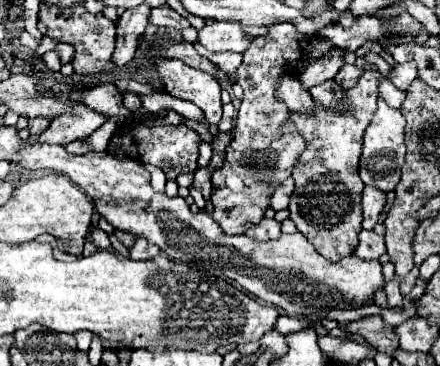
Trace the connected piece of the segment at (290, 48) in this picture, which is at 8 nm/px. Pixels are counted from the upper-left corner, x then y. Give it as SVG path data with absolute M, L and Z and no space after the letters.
M278 23L268 27L266 35L252 39L252 45L242 53L242 65L234 75L228 75L230 83L242 85L244 99L238 109L234 139L226 147L224 165L212 173L212 217L224 233L244 235L248 225L258 225L270 207L276 185L282 185L292 175L296 159L304 151L304 137L296 133L286 103L276 99L276 87L282 77L300 75L304 65L312 65L330 49L328 39L320 35L304 37L294 25Z

